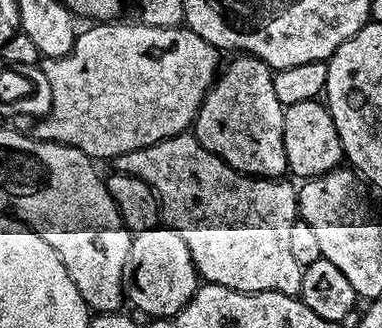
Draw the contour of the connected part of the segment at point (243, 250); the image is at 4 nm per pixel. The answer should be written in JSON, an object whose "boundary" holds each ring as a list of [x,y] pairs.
{"boundary":[[[190,133],[174,135],[156,145],[148,145],[144,149],[132,149],[132,153],[118,155],[112,160],[112,167],[115,172],[123,175],[135,175],[137,179],[144,181],[153,189],[154,196],[156,196],[160,204],[160,215],[164,220],[165,226],[176,229],[180,233],[180,237],[184,237],[184,241],[192,253],[194,266],[197,267],[199,276],[205,282],[224,285],[233,291],[279,291],[285,295],[301,296],[304,268],[296,261],[296,257],[292,257],[291,248],[292,225],[300,218],[298,214],[298,193],[295,184],[285,183],[287,180],[282,177],[260,179],[256,175],[240,173],[236,169],[229,167],[219,155],[214,155],[208,149],[204,149],[204,145],[200,145],[200,141]]]}

